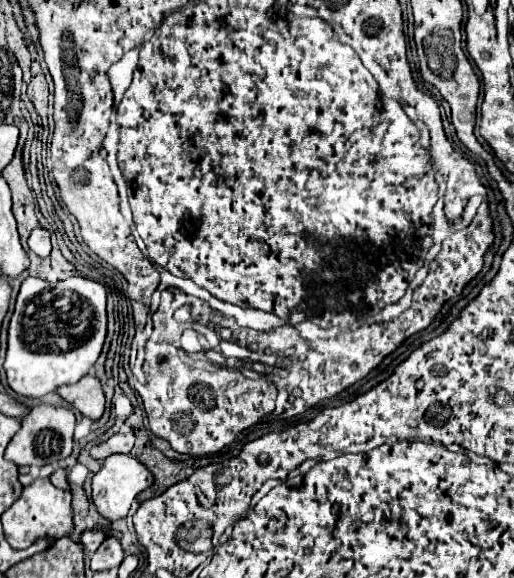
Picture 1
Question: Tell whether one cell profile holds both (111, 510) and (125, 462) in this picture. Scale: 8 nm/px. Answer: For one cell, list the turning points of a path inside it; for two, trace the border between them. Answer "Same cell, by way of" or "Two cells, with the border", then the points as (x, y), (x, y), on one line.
Same cell, by way of (112, 486)

